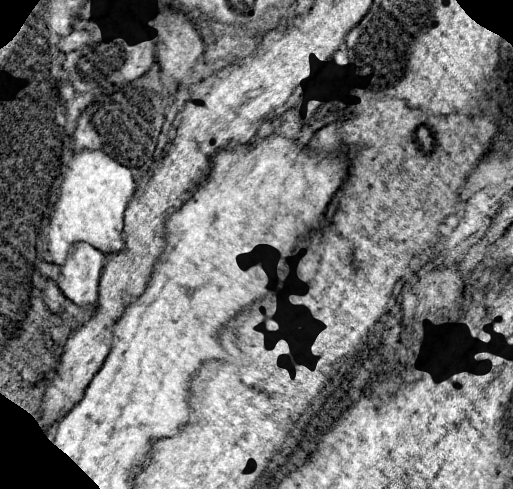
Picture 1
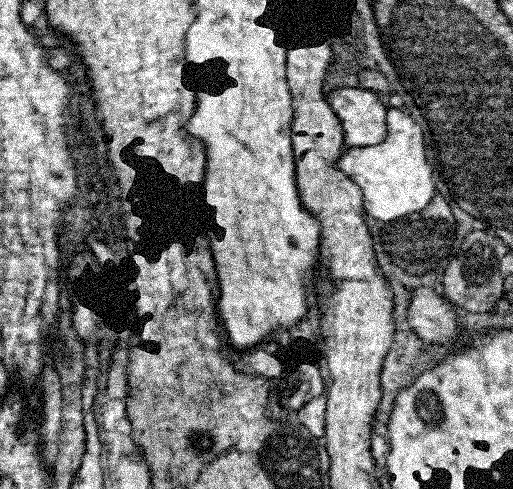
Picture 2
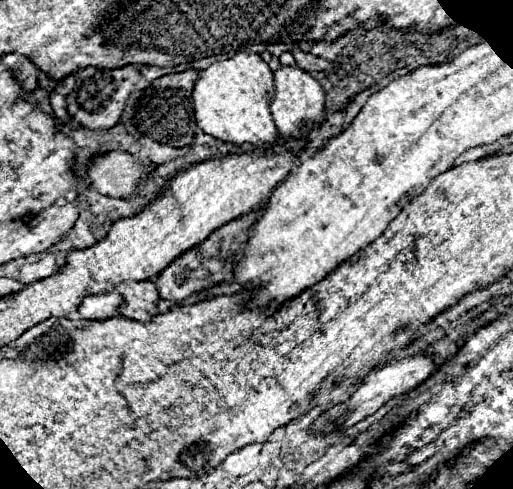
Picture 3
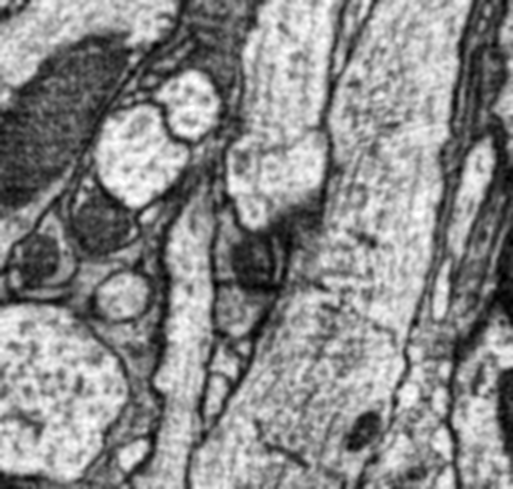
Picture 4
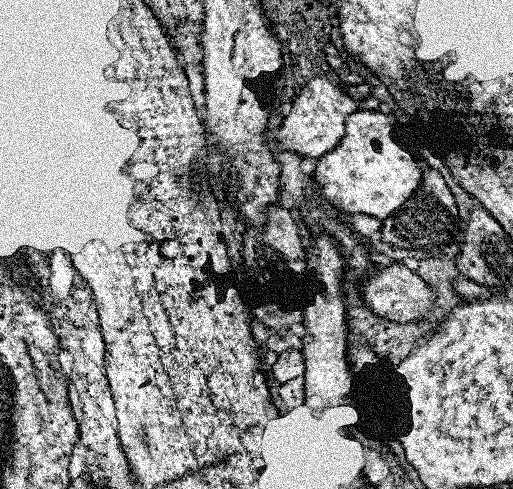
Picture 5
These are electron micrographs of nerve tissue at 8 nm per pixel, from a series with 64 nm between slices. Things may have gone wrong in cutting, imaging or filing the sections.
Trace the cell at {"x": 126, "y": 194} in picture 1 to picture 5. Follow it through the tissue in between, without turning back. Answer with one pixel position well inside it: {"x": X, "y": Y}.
{"x": 377, "y": 169}

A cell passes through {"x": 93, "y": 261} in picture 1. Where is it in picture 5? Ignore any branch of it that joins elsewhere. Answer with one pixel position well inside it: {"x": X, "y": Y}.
{"x": 317, "y": 120}

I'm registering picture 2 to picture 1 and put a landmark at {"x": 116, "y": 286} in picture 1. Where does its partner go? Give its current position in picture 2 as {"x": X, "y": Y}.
{"x": 321, "y": 127}

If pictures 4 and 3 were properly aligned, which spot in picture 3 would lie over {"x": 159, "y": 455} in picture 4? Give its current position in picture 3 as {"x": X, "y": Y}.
{"x": 20, "y": 304}

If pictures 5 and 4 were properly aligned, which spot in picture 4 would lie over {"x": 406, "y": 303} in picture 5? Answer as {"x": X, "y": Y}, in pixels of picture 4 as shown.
{"x": 124, "y": 299}

